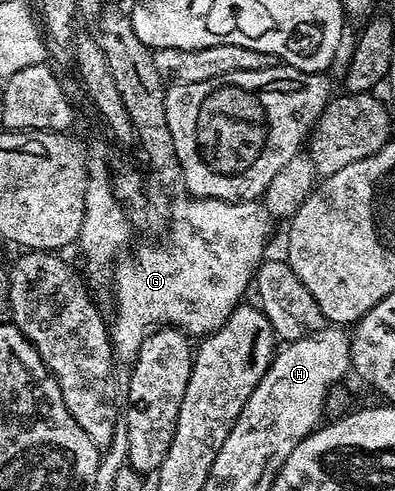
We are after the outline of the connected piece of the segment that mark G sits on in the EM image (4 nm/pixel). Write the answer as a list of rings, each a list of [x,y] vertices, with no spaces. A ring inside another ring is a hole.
[[[186,197],[187,199],[176,198],[171,204],[171,226],[166,232],[165,238],[156,247],[143,247],[135,255],[132,263],[120,262],[114,268],[113,278],[115,277],[115,323],[110,324],[111,341],[113,350],[120,360],[134,360],[136,353],[141,349],[143,338],[156,329],[174,327],[191,337],[204,337],[218,330],[225,325],[227,318],[233,313],[235,308],[240,305],[243,294],[252,286],[259,264],[265,259],[263,250],[267,247],[267,238],[271,235],[272,217],[259,201],[244,201],[242,203],[226,203],[220,199],[201,199],[198,197]]]

